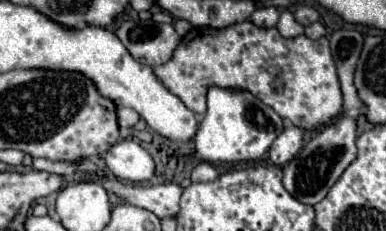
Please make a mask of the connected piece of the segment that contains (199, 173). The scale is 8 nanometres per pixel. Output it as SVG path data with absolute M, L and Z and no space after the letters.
M202 161L202 163L198 163L198 165L194 167L190 179L192 179L192 181L214 181L216 177L218 177L216 167L210 165L210 163L206 163L206 161Z

